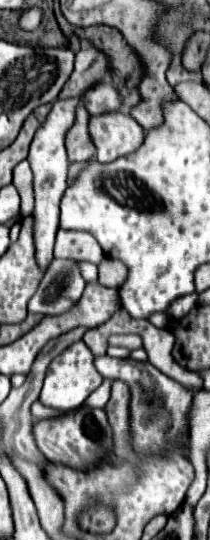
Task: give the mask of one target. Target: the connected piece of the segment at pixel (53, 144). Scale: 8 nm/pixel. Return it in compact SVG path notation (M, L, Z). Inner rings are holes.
M58 100L54 102L54 108L44 122L44 126L36 132L32 144L28 162L34 172L34 194L36 194L36 208L34 208L34 242L36 242L36 258L42 268L48 268L48 262L52 262L52 246L54 236L58 232L58 214L60 214L60 198L66 190L66 178L68 178L68 158L66 158L66 146L64 136L68 128L74 122L74 106L72 100Z

